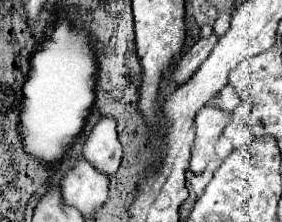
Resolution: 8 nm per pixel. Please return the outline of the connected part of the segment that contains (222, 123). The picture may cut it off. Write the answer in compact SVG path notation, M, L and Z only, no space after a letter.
M204 107L196 117L196 141L192 147L190 171L202 173L208 161L216 155L216 141L220 139L224 127L230 123L230 113L218 107Z

